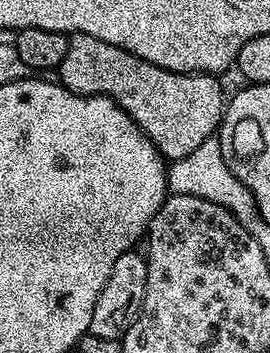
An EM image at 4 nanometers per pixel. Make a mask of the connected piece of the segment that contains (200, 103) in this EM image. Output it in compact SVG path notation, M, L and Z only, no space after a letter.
M72 34L67 41L65 61L57 68L58 82L74 95L104 95L114 101L118 107L129 113L132 121L149 137L149 141L158 149L164 160L174 161L181 157L189 157L193 149L205 145L205 141L218 132L219 122L225 110L223 87L214 75L186 75L169 69L161 69L125 49L117 49L117 45L109 45L109 41L100 41L98 37Z

